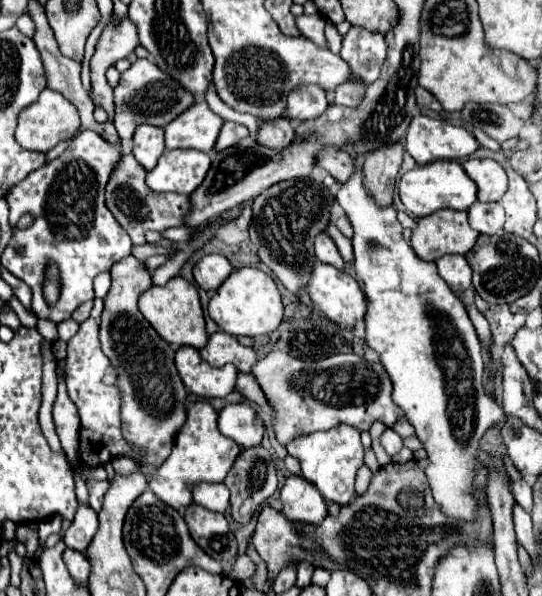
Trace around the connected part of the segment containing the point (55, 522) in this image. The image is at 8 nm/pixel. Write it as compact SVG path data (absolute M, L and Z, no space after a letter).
M58 515L45 520L51 521L40 521L38 523L39 547L36 551L36 559L39 559L41 553L43 552L45 548L44 543L47 537L53 533L58 532L59 528L62 529L62 518L58 517Z

